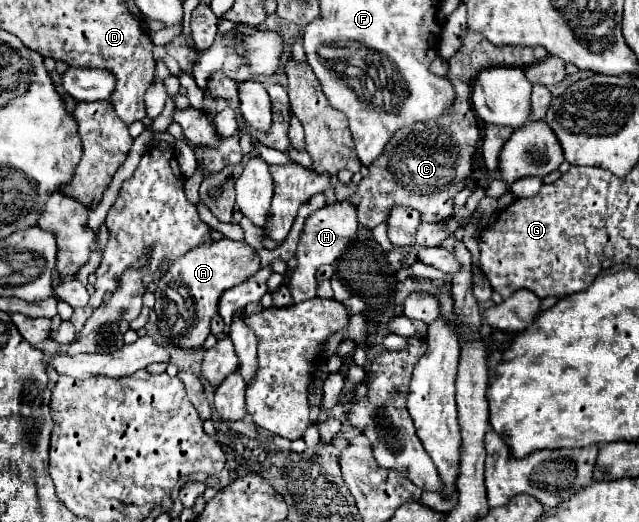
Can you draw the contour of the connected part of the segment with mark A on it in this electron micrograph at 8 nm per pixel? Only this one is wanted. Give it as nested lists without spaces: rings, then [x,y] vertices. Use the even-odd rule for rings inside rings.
[[[222,237],[214,243],[210,241],[200,247],[192,247],[186,255],[182,255],[168,267],[168,273],[160,277],[156,287],[154,311],[158,313],[158,327],[162,337],[182,349],[202,347],[204,339],[210,333],[210,319],[218,313],[216,301],[220,299],[220,295],[254,275],[258,269],[258,253],[244,241]]]

